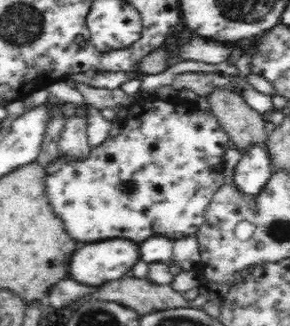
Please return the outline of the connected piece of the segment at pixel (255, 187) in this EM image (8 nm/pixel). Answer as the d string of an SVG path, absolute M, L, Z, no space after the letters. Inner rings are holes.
M254 146L241 154L240 161L233 170L230 183L239 194L246 196L258 196L273 175L266 147L259 146Z

